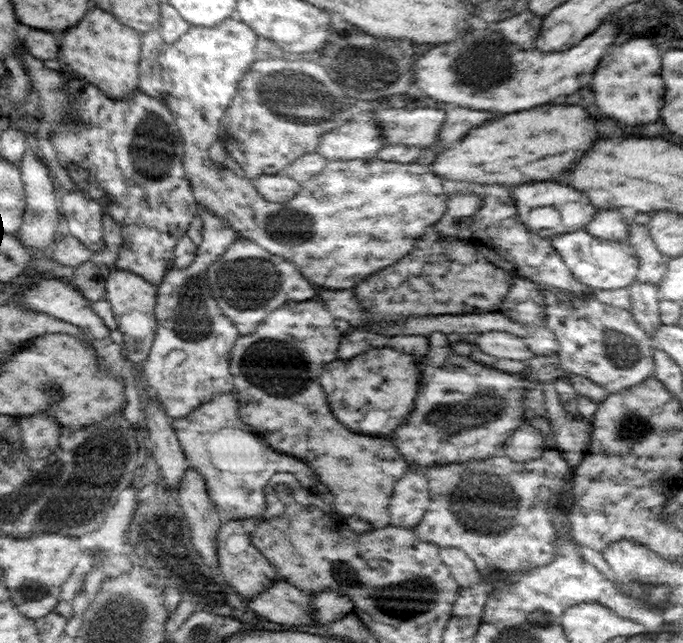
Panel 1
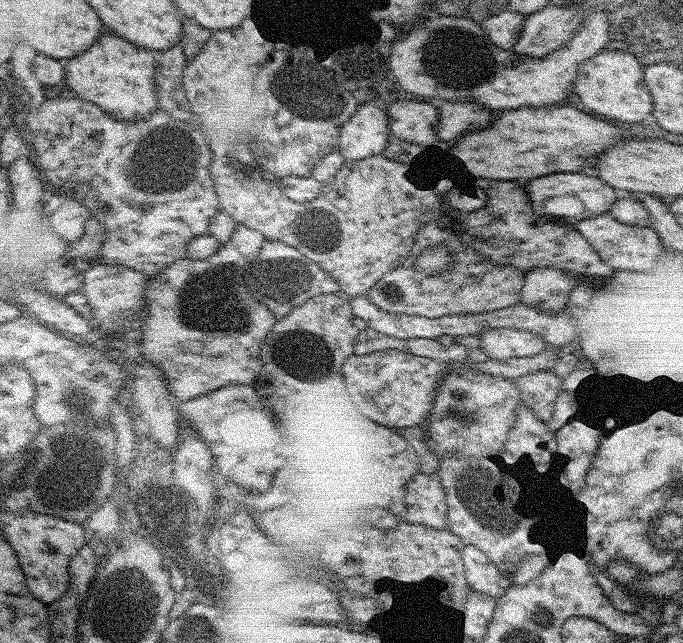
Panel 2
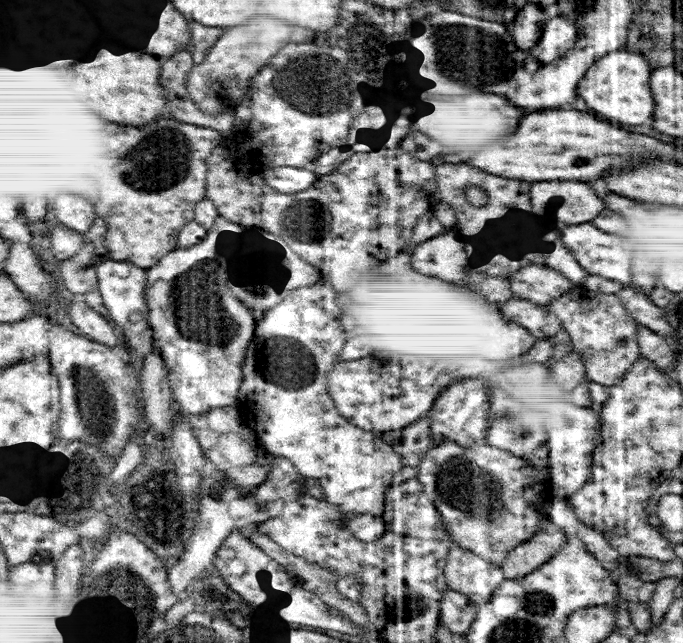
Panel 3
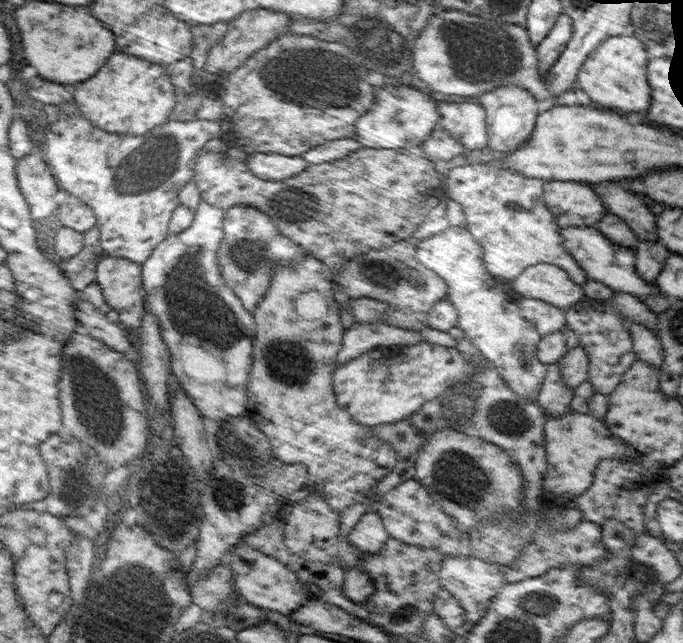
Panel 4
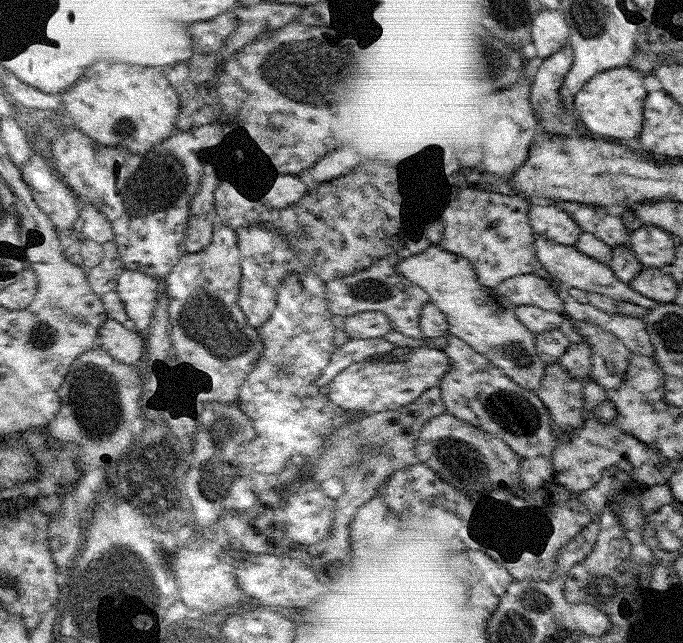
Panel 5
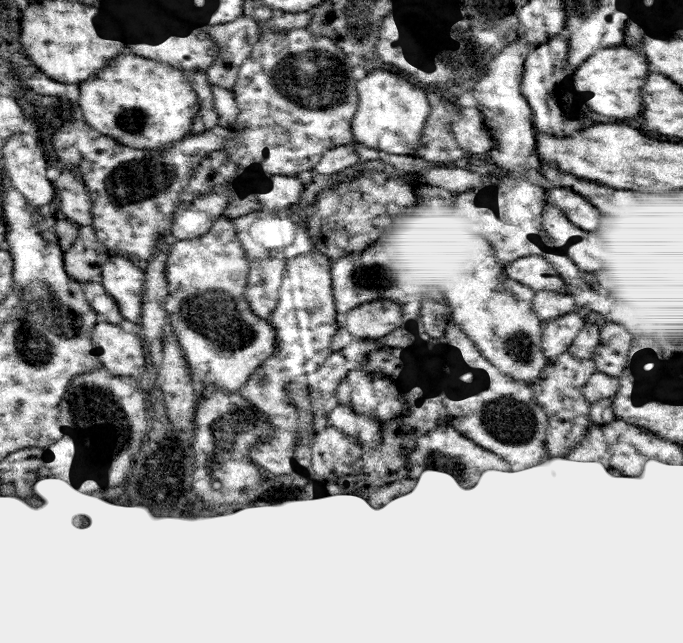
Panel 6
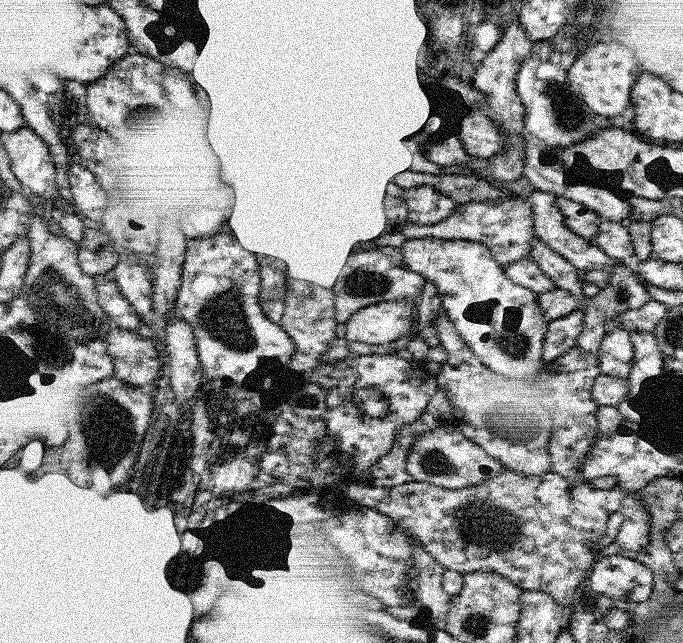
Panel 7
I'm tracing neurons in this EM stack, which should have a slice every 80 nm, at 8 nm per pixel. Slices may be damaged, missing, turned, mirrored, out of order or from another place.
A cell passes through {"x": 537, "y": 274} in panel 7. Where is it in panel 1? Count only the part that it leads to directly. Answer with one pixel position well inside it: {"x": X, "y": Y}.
{"x": 525, "y": 304}

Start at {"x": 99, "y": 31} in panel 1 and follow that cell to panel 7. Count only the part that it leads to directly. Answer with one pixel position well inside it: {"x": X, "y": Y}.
{"x": 147, "y": 107}

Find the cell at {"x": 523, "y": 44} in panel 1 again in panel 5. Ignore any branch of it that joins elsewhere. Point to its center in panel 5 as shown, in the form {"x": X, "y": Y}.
{"x": 551, "y": 31}

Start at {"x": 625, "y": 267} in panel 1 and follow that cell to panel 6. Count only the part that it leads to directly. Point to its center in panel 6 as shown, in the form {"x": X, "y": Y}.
{"x": 591, "y": 253}

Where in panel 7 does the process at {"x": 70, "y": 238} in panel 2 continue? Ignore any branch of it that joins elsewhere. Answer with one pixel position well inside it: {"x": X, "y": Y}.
{"x": 87, "y": 195}

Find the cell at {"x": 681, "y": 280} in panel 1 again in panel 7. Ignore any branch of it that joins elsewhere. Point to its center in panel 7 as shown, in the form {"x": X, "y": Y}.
{"x": 664, "y": 275}

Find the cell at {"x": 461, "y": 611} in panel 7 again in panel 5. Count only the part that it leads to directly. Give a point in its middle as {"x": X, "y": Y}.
{"x": 485, "y": 579}

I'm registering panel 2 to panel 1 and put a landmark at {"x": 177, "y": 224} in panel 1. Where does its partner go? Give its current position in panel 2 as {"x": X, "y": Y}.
{"x": 194, "y": 225}

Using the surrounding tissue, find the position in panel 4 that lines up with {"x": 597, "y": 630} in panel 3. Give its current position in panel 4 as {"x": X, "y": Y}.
{"x": 598, "y": 633}

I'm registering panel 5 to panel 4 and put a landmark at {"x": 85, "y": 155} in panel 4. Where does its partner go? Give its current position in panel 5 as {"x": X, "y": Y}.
{"x": 90, "y": 166}

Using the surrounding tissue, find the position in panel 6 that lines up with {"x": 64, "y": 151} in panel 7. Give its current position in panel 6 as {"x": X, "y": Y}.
{"x": 57, "y": 154}

